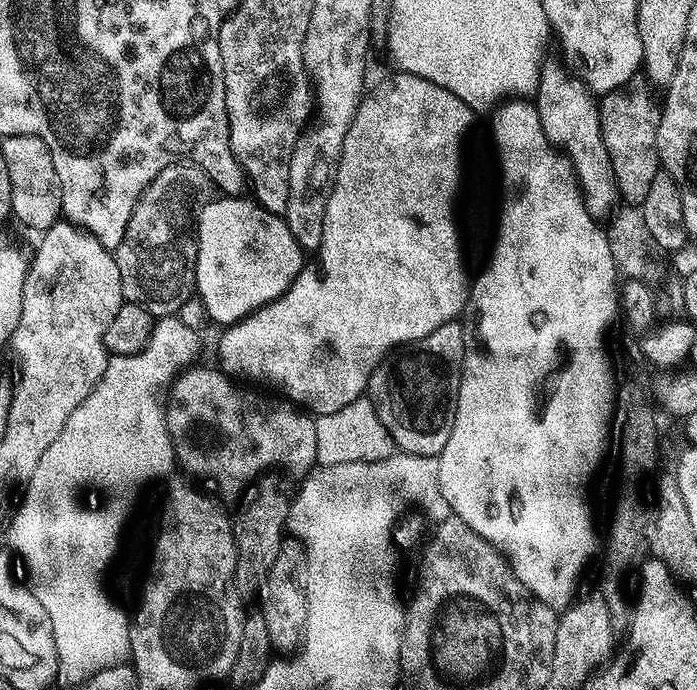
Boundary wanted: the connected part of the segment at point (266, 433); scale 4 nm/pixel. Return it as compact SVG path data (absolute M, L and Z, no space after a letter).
M196 367L184 368L171 381L172 397L169 398L168 404L166 400L164 408L164 421L167 422L168 433L172 436L176 463L181 469L184 467L188 470L189 477L197 476L192 478L197 481L205 480L209 484L207 487L224 501L242 495L244 487L251 480L258 479L263 472L268 472L271 468L281 468L282 471L289 472L297 478L303 478L313 471L318 438L316 421L307 411L301 410L291 400L281 398L279 395L264 397L256 392L247 392L246 389L232 384L236 383L233 377L221 372L219 367Z

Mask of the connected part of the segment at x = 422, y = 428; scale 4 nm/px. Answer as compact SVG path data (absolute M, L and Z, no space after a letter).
M453 322L438 326L438 330L426 334L426 338L393 348L372 371L367 395L399 451L439 457L454 426L462 369L464 325Z

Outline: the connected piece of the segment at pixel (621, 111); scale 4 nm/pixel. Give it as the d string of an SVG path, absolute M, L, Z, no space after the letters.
M632 82L625 87L615 88L613 92L603 93L598 100L602 142L606 144L606 154L610 154L610 166L614 166L616 191L624 204L643 204L646 190L650 190L650 182L654 182L654 174L661 171L662 168L660 155L656 149L661 105L657 101L655 104L651 96L653 93L647 87L644 88L639 88L636 82Z

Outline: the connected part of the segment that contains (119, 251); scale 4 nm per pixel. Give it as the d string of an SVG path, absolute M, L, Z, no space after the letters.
M177 162L166 166L154 178L154 182L150 182L150 186L146 186L146 190L138 198L138 202L134 206L134 214L130 214L130 222L126 226L126 230L122 234L122 242L115 245L114 255L116 257L116 265L118 266L118 274L122 278L122 294L125 301L129 304L142 304L147 312L151 312L153 317L159 318L162 316L171 316L179 313L180 307L193 299L196 289L196 259L198 258L197 244L197 213L205 203L211 200L214 196L214 185L211 178L203 172L196 164L191 162Z

